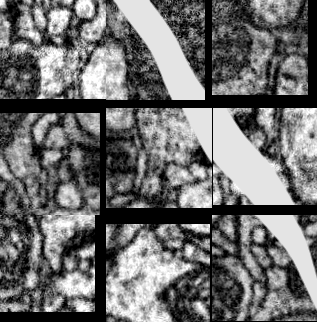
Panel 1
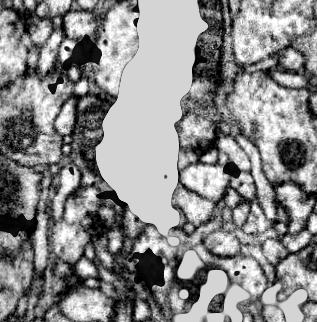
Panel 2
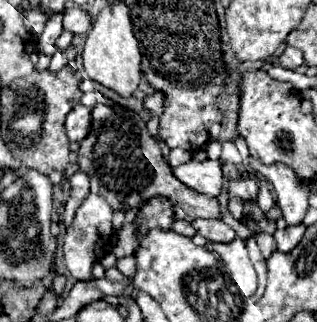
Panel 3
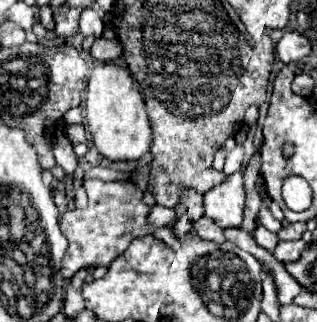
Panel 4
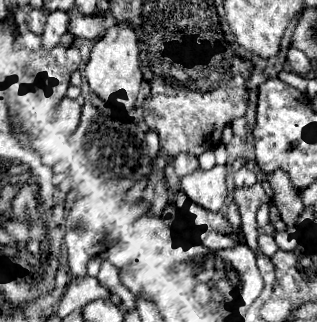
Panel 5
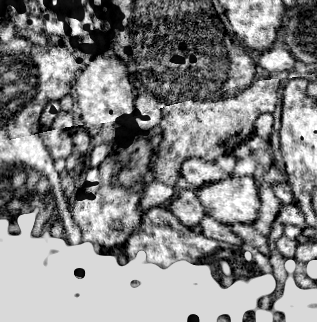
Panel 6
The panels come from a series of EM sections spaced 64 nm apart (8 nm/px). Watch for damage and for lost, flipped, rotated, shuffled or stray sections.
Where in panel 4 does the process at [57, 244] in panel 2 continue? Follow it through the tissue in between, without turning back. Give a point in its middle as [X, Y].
[115, 216]

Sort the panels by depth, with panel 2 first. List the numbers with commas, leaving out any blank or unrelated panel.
2, 3, 5, 1, 6, 4

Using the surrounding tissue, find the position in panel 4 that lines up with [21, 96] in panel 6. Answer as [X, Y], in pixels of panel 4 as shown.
[33, 102]

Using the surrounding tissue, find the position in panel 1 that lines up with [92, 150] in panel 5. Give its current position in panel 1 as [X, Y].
[80, 169]

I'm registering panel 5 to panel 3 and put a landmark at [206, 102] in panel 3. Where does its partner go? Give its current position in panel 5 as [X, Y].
[214, 98]

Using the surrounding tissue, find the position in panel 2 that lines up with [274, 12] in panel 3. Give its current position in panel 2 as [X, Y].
[278, 11]

